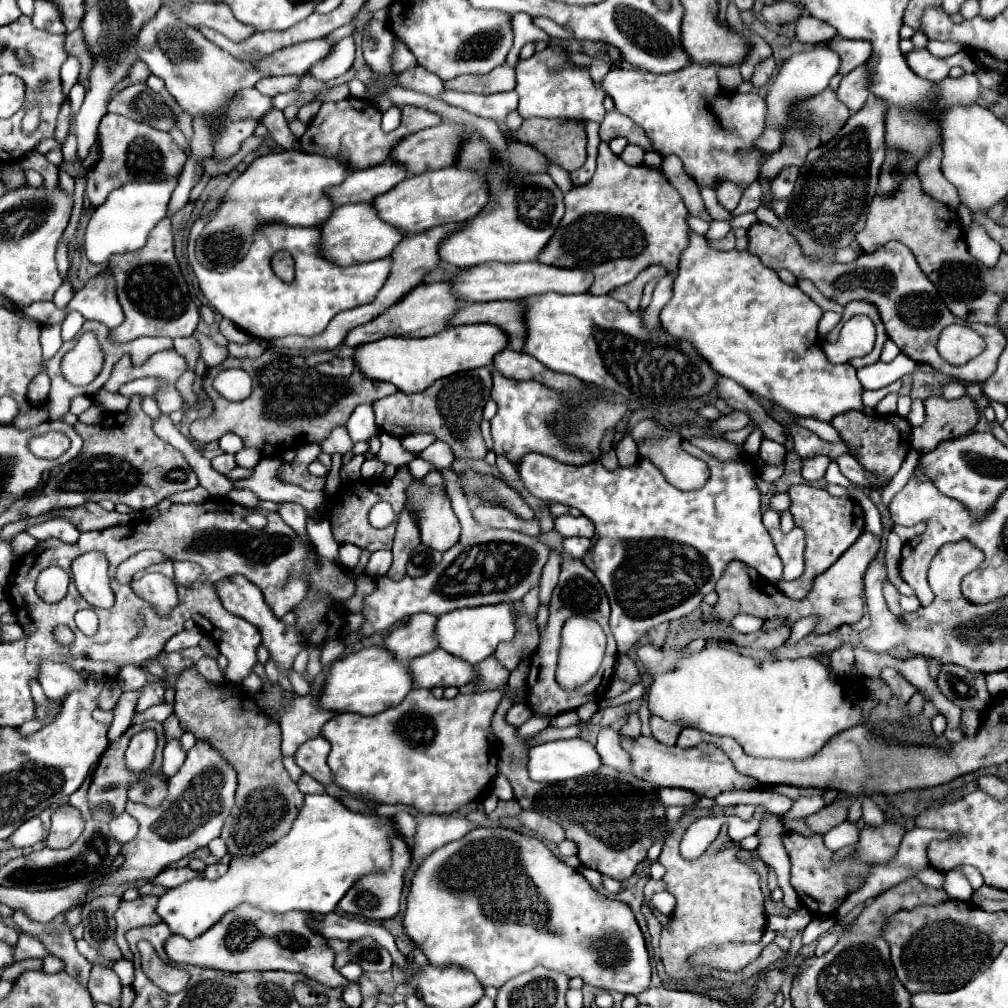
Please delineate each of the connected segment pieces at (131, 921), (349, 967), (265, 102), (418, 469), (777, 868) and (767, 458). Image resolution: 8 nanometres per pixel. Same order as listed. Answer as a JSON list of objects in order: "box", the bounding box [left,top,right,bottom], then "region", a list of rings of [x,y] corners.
[{"box":[114,896,160,960],"region":[[[144,896],[144,898],[136,898],[132,902],[126,902],[126,900],[120,902],[120,908],[114,914],[116,920],[115,941],[118,948],[122,950],[124,958],[128,958],[128,960],[132,958],[132,952],[128,950],[128,942],[125,937],[128,930],[160,923],[160,916],[154,912],[156,900],[158,900],[156,896]]]},{"box":[340,962,362,982],"region":[[[350,962],[350,964],[346,964],[344,968],[340,968],[340,974],[342,974],[344,978],[348,978],[350,982],[358,982],[360,976],[362,976],[362,968],[360,968],[358,964]]]},{"box":[228,88,274,120],"region":[[[248,88],[248,90],[242,90],[238,104],[230,106],[228,116],[230,118],[254,118],[254,120],[258,120],[272,108],[274,108],[274,104],[272,104],[270,96],[264,96],[258,90]]]},{"box":[407,458,436,480],"region":[[[416,458],[407,464],[410,473],[418,480],[423,479],[427,473],[432,470],[436,470],[429,462],[422,460],[421,458]]]},{"box":[757,812,800,910],"region":[[[766,812],[758,828],[758,838],[760,838],[760,844],[757,847],[758,856],[776,872],[778,885],[783,891],[783,903],[789,909],[797,910],[800,900],[789,881],[791,864],[782,843],[783,836],[784,826],[780,818]]]},{"box":[758,440,786,466],"region":[[[762,440],[762,446],[760,446],[760,454],[758,454],[762,460],[764,460],[764,464],[768,464],[768,466],[780,466],[780,464],[784,464],[784,460],[786,460],[786,448],[782,446],[782,444],[778,444],[778,442],[772,442],[772,440]]]}]

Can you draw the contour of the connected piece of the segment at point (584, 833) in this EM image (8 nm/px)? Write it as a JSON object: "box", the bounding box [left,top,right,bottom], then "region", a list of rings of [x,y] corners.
{"box":[492,698,668,882],"region":[[[506,698],[500,702],[500,706],[494,714],[494,720],[492,720],[492,730],[494,730],[496,738],[502,742],[498,774],[508,778],[518,804],[524,810],[534,810],[534,812],[540,812],[540,814],[548,816],[550,820],[556,820],[566,830],[566,838],[572,840],[578,846],[578,860],[586,868],[592,868],[592,870],[596,870],[604,876],[620,880],[620,882],[628,880],[630,874],[634,874],[636,866],[646,858],[648,848],[658,840],[666,840],[666,836],[668,836],[666,806],[656,796],[656,788],[652,784],[632,776],[630,772],[616,772],[608,766],[602,766],[600,770],[592,772],[592,776],[582,776],[578,780],[578,784],[540,784],[540,782],[532,782],[528,778],[528,772],[526,772],[528,744],[526,744],[526,740],[516,738],[516,728],[514,726],[504,722],[504,714],[510,706],[512,706],[512,702],[506,700]]]}

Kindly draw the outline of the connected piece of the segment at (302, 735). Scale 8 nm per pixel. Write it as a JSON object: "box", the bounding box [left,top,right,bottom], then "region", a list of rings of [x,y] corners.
{"box":[262,684,334,756],"region":[[[270,684],[262,690],[262,694],[278,714],[282,730],[282,756],[292,756],[300,742],[318,736],[322,724],[334,716],[332,712],[322,712],[316,706],[316,698],[310,694],[298,696],[292,692],[292,700],[286,700],[286,690],[278,684]]]}

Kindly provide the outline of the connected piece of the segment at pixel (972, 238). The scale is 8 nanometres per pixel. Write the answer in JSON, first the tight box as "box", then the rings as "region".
{"box":[966,224,1002,266],"region":[[[978,224],[970,226],[970,232],[966,236],[966,244],[968,244],[968,252],[972,258],[980,260],[984,266],[994,266],[998,262],[998,256],[1002,254],[1000,244],[996,244],[986,232],[984,228],[980,228]]]}

